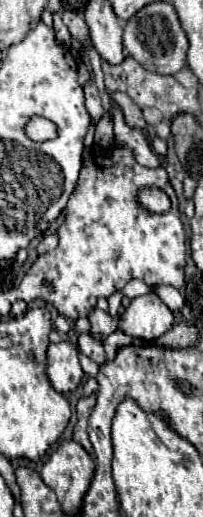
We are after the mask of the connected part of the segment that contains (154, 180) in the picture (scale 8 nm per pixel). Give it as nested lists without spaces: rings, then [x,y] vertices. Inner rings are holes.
[[[115,145],[107,155],[95,153],[89,155],[87,161],[83,161],[83,169],[79,175],[79,181],[75,185],[75,191],[69,197],[69,203],[65,207],[65,221],[57,229],[59,245],[55,251],[47,251],[45,255],[37,257],[37,261],[25,271],[25,277],[17,289],[17,299],[23,301],[35,301],[41,299],[57,309],[59,315],[69,319],[81,319],[89,317],[89,313],[97,307],[97,301],[101,297],[109,297],[125,287],[131,279],[139,279],[147,283],[149,287],[159,285],[171,285],[175,289],[181,289],[185,285],[183,281],[183,269],[185,269],[185,229],[179,219],[179,201],[177,195],[167,179],[167,173],[163,167],[159,169],[147,169],[135,161],[135,155],[131,149],[125,149],[121,145]],[[139,187],[159,187],[163,189],[171,199],[171,209],[165,215],[149,215],[135,203],[135,191]]]

